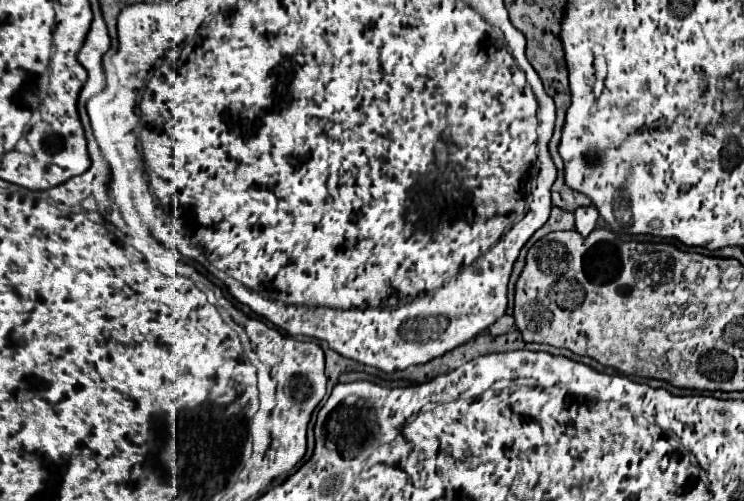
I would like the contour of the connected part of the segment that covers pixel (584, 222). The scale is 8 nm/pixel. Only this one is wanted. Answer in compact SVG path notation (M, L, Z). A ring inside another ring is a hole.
M591 204L591 206L579 206L575 210L575 228L581 236L587 236L595 226L599 218L599 212L597 208Z

